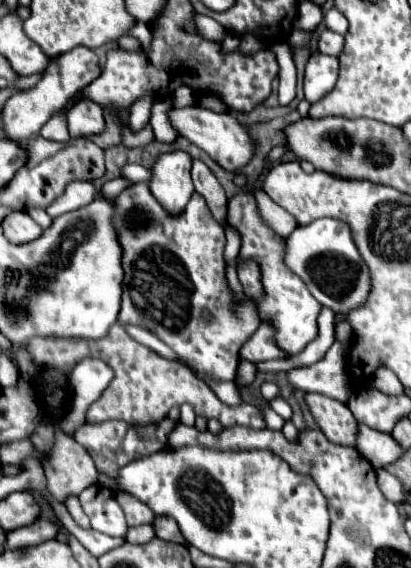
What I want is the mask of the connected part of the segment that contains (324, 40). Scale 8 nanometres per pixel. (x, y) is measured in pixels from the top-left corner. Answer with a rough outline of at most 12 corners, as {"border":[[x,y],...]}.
{"border":[[334,31],[320,35],[324,55],[340,55],[344,37]]}

